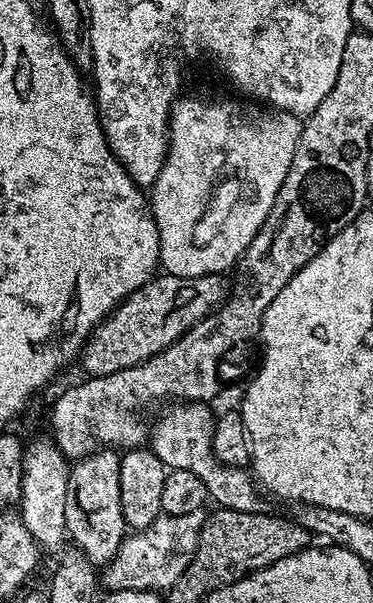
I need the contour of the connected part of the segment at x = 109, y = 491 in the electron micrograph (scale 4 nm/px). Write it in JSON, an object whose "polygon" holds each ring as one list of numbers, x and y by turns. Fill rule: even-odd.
{"polygon":[[115,452,90,454,88,458,80,458,70,467,67,475,67,495,65,496,65,524,67,538,76,538,77,546,86,555,92,565,102,568,110,564,117,556,119,546,123,542,129,527,121,512,121,468,120,455]]}

